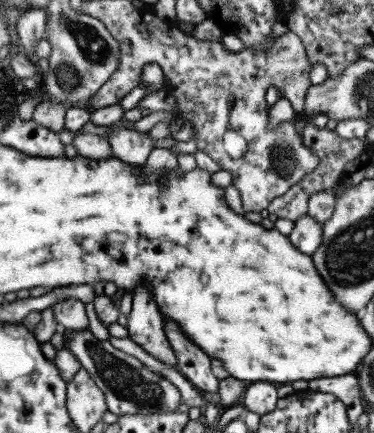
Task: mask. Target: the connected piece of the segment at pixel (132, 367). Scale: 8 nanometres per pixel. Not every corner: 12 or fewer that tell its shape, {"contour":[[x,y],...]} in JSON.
{"contour":[[89,332],[69,350],[116,416],[175,411],[179,390]]}

